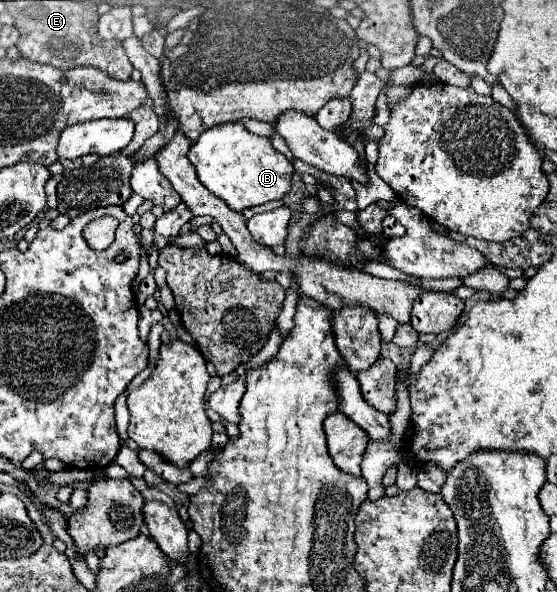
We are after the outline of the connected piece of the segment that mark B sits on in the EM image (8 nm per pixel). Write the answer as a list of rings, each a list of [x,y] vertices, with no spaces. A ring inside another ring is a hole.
[[[237,122],[205,130],[199,140],[193,142],[187,158],[195,166],[201,184],[217,198],[225,200],[235,212],[281,200],[291,190],[293,162],[273,150],[269,138],[251,134]]]

